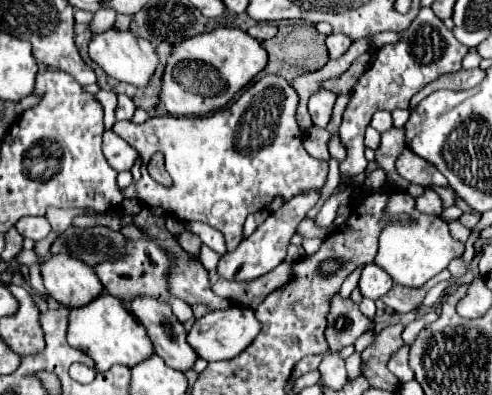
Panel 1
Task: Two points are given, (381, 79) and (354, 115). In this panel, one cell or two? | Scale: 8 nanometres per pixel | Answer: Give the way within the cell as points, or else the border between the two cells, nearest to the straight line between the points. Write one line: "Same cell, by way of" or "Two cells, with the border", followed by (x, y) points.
Same cell, by way of (373, 84), (356, 115)

